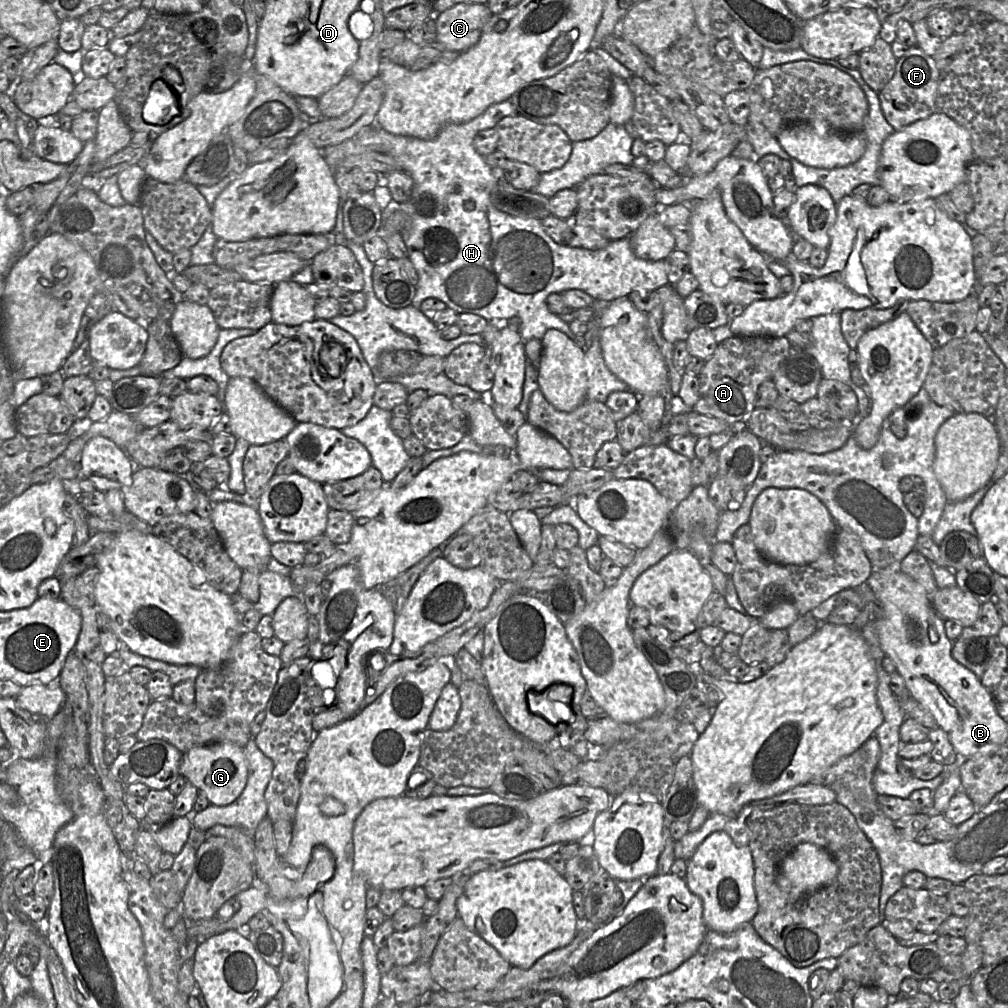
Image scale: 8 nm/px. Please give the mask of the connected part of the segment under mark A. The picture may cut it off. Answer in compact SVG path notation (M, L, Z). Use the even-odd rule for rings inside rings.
M735 335L720 342L698 374L699 395L693 410L730 424L744 423L755 409L754 400L759 386L764 381L773 379L787 356L790 345L786 336L770 335Z

